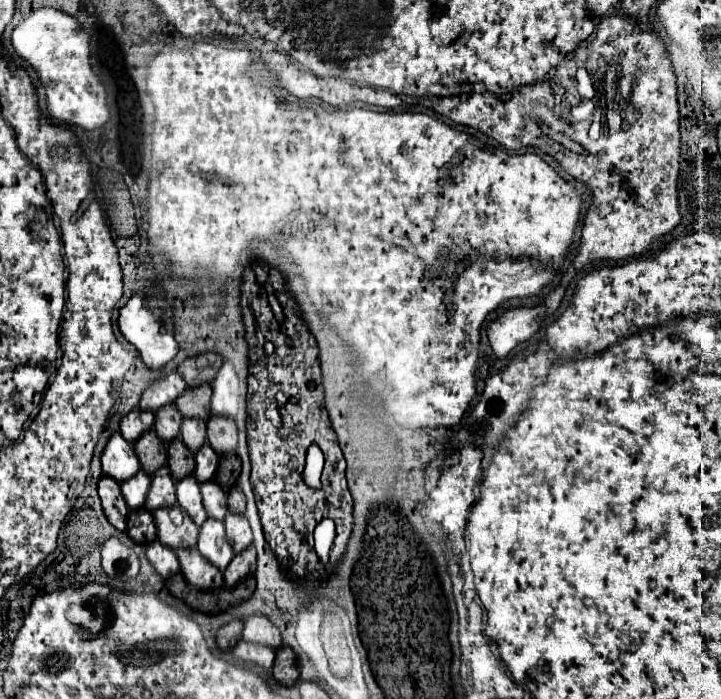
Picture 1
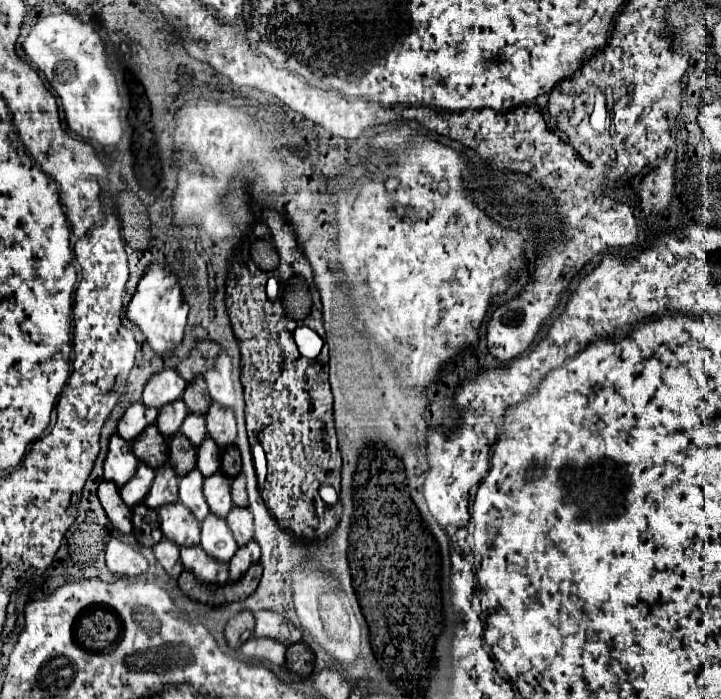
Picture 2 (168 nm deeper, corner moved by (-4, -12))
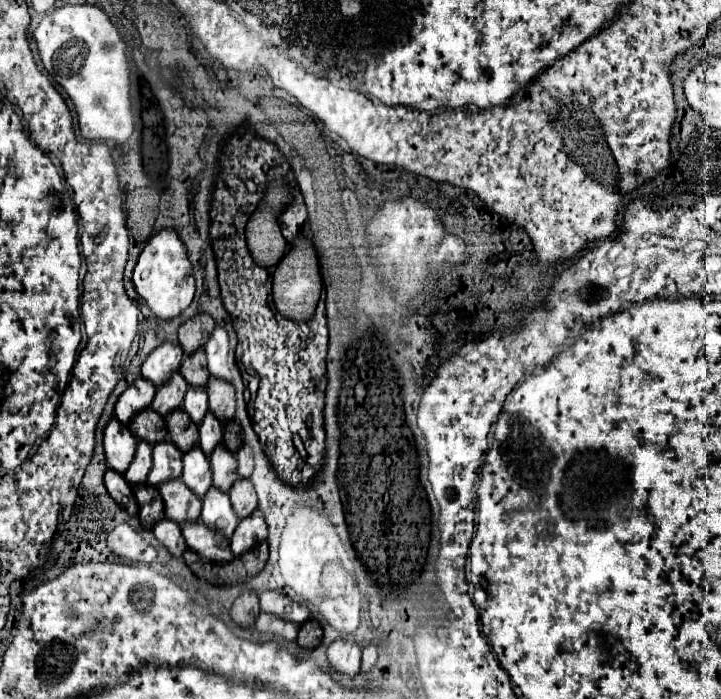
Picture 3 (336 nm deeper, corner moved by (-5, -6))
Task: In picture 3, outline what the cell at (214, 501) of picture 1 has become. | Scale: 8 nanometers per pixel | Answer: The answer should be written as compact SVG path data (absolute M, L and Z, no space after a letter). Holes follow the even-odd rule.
M223 444L215 446L215 450L209 456L211 468L213 468L213 484L219 490L229 490L231 484L239 478L237 474L237 458L233 452L229 452Z

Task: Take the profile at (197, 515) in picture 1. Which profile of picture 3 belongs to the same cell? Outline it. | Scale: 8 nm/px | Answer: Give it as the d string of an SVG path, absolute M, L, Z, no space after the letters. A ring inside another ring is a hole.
M193 446L189 452L183 452L183 474L181 474L181 478L201 498L205 496L207 488L211 488L213 480L211 480L209 456L205 456L205 452L199 446Z

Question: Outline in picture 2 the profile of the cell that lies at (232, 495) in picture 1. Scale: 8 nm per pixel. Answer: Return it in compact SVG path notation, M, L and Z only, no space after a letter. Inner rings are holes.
M240 474L240 476L236 476L232 480L232 500L234 500L234 506L248 506L246 478L244 478L244 474Z

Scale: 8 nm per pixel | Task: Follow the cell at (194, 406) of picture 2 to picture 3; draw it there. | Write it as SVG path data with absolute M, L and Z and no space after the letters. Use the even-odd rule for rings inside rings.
M199 348L197 352L185 356L185 360L179 366L179 372L183 378L189 382L189 386L205 386L209 380L209 370L207 370L207 360L205 360L205 350Z

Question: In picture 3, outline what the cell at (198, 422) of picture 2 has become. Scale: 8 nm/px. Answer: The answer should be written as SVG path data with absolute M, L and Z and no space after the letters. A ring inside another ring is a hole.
M189 388L183 400L183 408L187 408L187 414L191 416L191 420L195 420L197 424L203 420L203 416L209 410L207 404L207 390L205 388Z

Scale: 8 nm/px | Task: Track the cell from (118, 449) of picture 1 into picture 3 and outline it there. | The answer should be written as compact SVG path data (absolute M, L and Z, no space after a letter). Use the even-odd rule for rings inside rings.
M115 416L109 420L105 428L105 456L107 456L107 466L123 474L135 454L137 448L137 438L129 430L127 424L121 424Z

